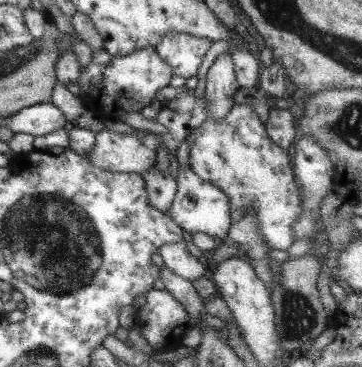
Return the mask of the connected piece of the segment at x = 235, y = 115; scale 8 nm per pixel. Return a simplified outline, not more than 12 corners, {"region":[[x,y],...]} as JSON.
{"region":[[234,103],[184,141],[191,172],[250,207],[264,247],[285,253],[300,197],[289,150]]}

